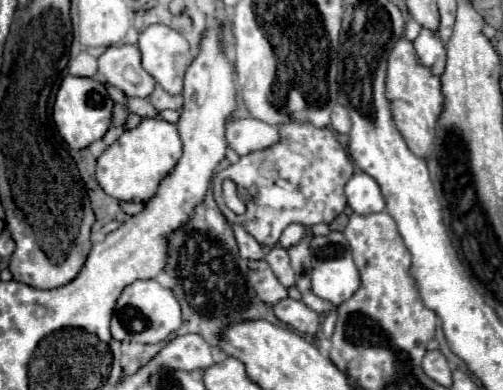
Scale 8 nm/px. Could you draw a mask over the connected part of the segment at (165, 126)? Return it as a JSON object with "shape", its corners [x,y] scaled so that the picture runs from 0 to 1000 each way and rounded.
{"shape":[[[284,305],[276,326],[249,336],[193,408],[193,464],[209,495],[237,515],[292,521],[316,485],[316,469],[348,433],[360,403],[360,356],[352,326],[316,305]]]}

